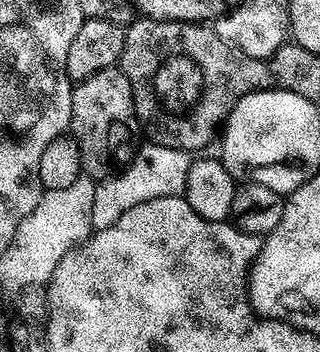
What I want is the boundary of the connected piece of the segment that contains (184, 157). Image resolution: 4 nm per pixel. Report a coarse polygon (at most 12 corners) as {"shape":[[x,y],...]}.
{"shape":[[154,141],[98,180],[95,231],[186,192],[192,156]]}

